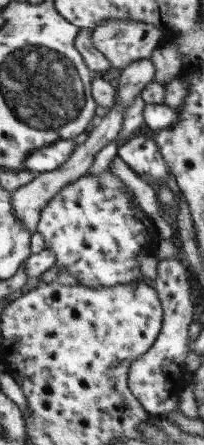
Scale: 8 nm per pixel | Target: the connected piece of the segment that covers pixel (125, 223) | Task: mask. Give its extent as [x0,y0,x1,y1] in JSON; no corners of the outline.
[36,166,160,288]

